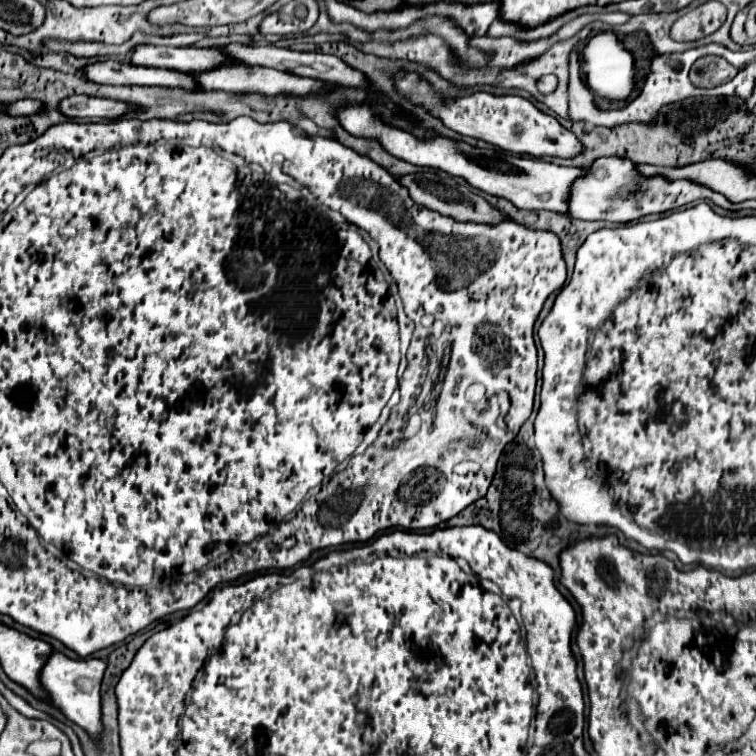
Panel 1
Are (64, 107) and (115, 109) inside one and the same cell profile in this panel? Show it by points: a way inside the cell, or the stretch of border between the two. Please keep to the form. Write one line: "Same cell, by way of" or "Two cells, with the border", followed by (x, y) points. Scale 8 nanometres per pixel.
Same cell, by way of (71, 112)

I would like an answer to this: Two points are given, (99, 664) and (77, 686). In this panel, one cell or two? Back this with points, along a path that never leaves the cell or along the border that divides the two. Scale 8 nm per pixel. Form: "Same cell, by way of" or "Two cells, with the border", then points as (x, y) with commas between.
Same cell, by way of (89, 683)

